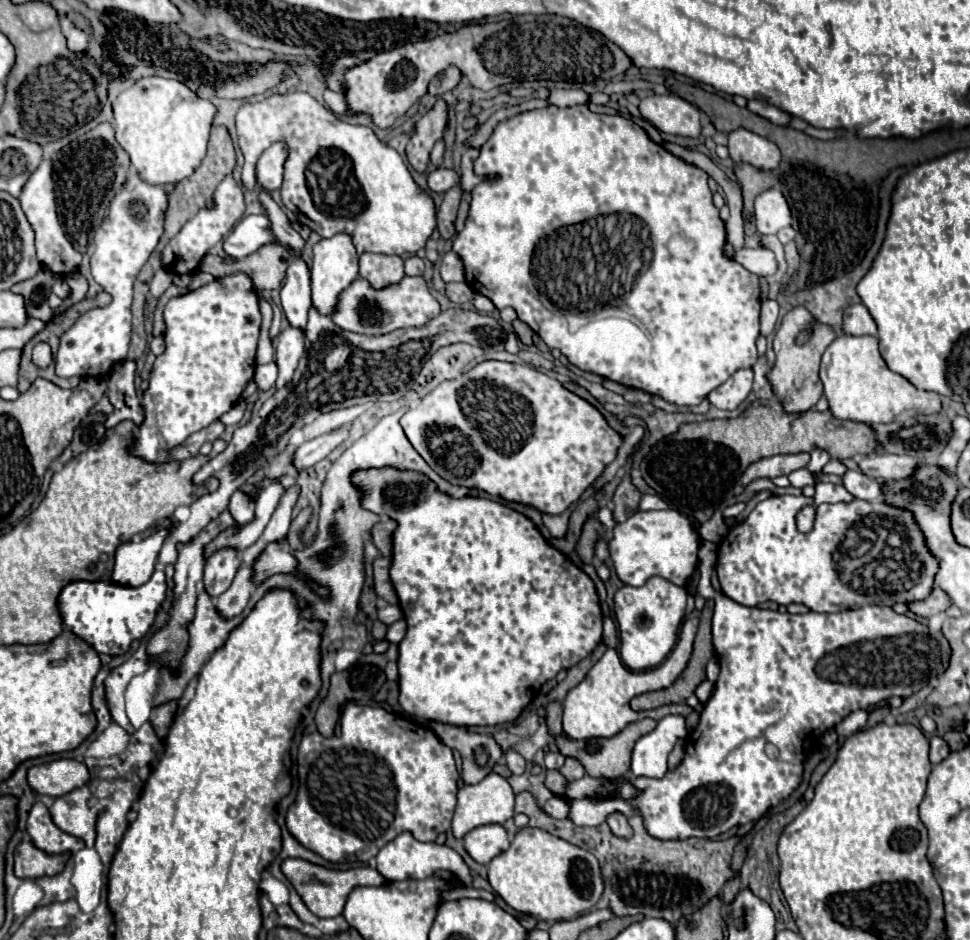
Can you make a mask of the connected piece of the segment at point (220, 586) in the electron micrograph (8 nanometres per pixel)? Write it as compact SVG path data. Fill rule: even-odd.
M224 550L216 552L216 556L210 556L206 560L204 568L204 588L212 598L218 598L222 592L226 592L240 568L238 552Z

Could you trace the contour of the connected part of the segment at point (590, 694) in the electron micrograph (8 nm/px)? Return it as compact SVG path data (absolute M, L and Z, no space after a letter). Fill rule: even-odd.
M684 620L678 642L672 650L672 654L656 668L646 670L646 672L632 672L628 670L622 662L620 656L614 648L608 648L606 654L590 668L590 672L586 674L586 678L568 692L566 700L562 702L564 708L564 716L562 716L562 724L564 724L564 734L568 738L574 740L584 740L584 738L610 738L614 734L618 734L626 724L641 720L643 718L654 718L654 720L662 720L668 714L680 714L680 716L688 716L692 712L692 708L688 704L668 704L668 706L660 706L653 710L644 710L635 712L630 707L630 700L638 694L644 692L652 692L652 690L662 690L668 688L678 676L680 672L686 668L690 654L692 654L692 642L696 636L696 622L694 620Z

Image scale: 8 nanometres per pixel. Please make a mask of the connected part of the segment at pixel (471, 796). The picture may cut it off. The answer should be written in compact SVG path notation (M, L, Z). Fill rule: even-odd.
M490 772L478 784L464 784L458 790L458 804L456 804L454 818L452 818L452 832L456 838L462 838L464 834L468 834L476 826L504 824L512 816L514 816L514 792L504 776Z

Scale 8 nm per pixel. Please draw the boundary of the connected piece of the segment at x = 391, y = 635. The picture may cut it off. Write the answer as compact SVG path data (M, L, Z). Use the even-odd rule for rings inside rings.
M398 620L394 622L392 626L388 626L388 634L386 634L386 640L390 644L400 644L400 640L404 638L406 634L406 620Z

